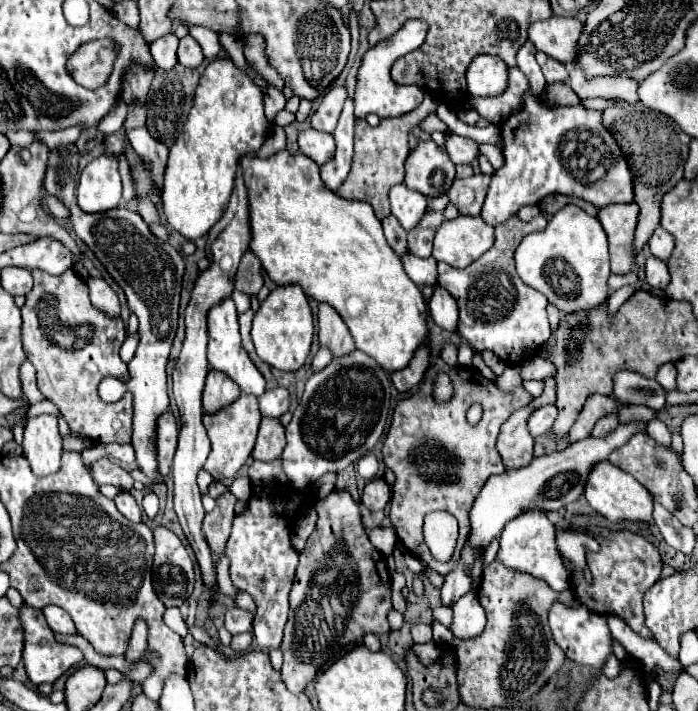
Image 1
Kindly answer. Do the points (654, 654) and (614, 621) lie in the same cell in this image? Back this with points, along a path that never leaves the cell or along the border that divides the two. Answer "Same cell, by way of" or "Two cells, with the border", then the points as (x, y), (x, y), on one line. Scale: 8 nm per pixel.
Same cell, by way of (655, 651), (628, 642)

